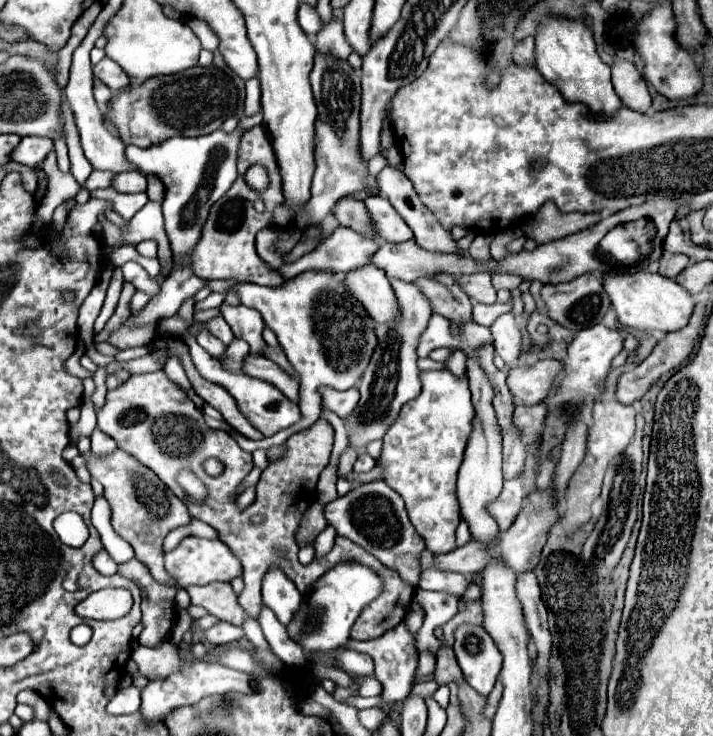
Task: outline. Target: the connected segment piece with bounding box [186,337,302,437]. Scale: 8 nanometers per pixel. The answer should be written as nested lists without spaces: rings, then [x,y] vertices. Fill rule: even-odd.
[[[188,337],[188,339],[186,339],[186,345],[190,347],[190,355],[192,355],[192,361],[194,361],[198,373],[200,373],[204,379],[208,379],[208,381],[212,381],[212,383],[216,383],[216,385],[222,385],[222,387],[236,399],[238,409],[240,409],[242,415],[250,421],[250,425],[256,427],[264,437],[272,437],[272,435],[278,433],[280,429],[292,427],[292,425],[298,423],[298,419],[302,417],[302,415],[300,415],[300,407],[298,407],[296,403],[292,403],[290,399],[286,399],[286,397],[282,395],[282,391],[278,391],[274,385],[270,385],[270,383],[266,383],[266,381],[262,381],[262,379],[256,379],[256,377],[248,377],[248,375],[244,375],[244,373],[242,373],[242,375],[234,375],[234,373],[226,371],[226,369],[218,363],[218,359],[210,357],[210,355],[194,341],[194,337]]]

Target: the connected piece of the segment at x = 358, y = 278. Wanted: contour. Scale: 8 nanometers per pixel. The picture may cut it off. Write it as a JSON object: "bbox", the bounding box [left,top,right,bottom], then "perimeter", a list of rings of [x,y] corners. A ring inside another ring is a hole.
{"bbox":[344,263,398,323],"perimeter":[[[368,263],[366,267],[348,271],[344,277],[344,287],[350,289],[350,295],[366,307],[368,315],[376,323],[386,323],[398,315],[394,291],[380,267]]]}

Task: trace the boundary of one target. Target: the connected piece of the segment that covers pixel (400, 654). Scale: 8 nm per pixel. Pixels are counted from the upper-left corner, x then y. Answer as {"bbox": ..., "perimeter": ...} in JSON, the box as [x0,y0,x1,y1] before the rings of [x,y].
{"bbox":[346,621,418,703],"perimeter":[[[404,621],[398,627],[394,627],[388,633],[384,633],[382,637],[378,637],[378,639],[370,639],[370,641],[350,639],[346,648],[368,653],[374,659],[376,679],[384,687],[382,697],[386,699],[386,703],[402,701],[410,693],[412,683],[416,679],[416,669],[418,669],[418,649],[416,649],[416,643],[414,643],[414,635],[408,631],[408,627],[406,627]]]}

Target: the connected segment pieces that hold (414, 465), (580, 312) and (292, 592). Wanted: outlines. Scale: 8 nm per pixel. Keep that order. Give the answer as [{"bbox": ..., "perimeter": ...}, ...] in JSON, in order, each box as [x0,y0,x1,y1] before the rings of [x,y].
[{"bbox":[378,368,474,555],"perimeter":[[[444,368],[422,371],[420,380],[420,395],[402,407],[384,437],[378,463],[386,469],[384,481],[404,499],[408,517],[418,535],[426,541],[426,549],[440,555],[458,547],[456,527],[460,523],[460,507],[456,499],[456,475],[472,431],[474,407],[466,374],[464,379],[458,379]]]},{"bbox":[542,273,610,331],"perimeter":[[[584,273],[578,279],[572,279],[570,283],[560,283],[558,287],[542,287],[542,299],[548,307],[548,317],[552,317],[556,323],[564,325],[566,329],[580,331],[586,327],[592,327],[602,321],[606,315],[610,301],[608,295],[602,289],[602,281],[596,273]]]},{"bbox":[262,569,302,625],"perimeter":[[[276,569],[268,571],[262,581],[262,599],[264,605],[276,613],[282,625],[288,625],[302,605],[302,595],[294,587],[294,583],[282,571]]]}]

